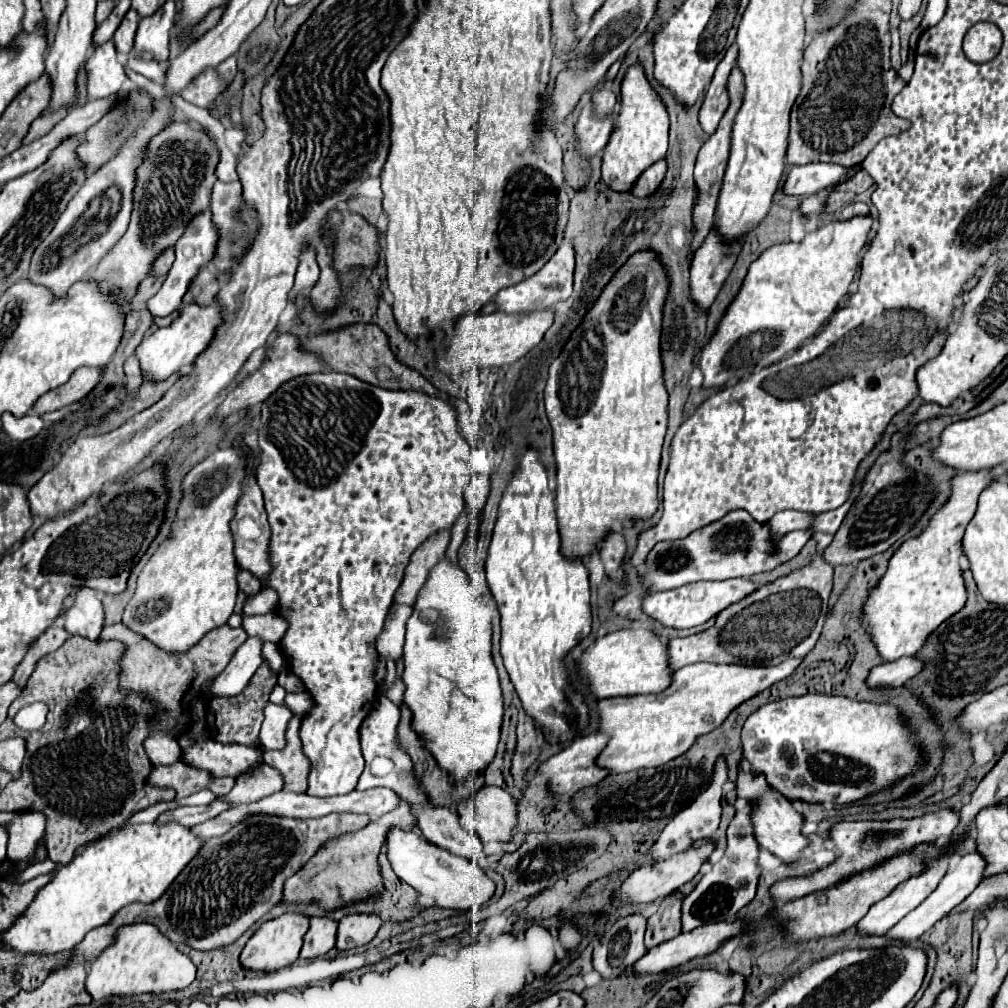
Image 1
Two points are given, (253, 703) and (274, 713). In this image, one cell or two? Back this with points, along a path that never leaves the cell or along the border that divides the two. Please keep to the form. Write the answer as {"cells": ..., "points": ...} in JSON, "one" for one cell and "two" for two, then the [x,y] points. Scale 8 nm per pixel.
{"cells":"two","points":[[260,747],[259,734],[264,720],[264,709],[267,705],[267,702],[269,701]]}

